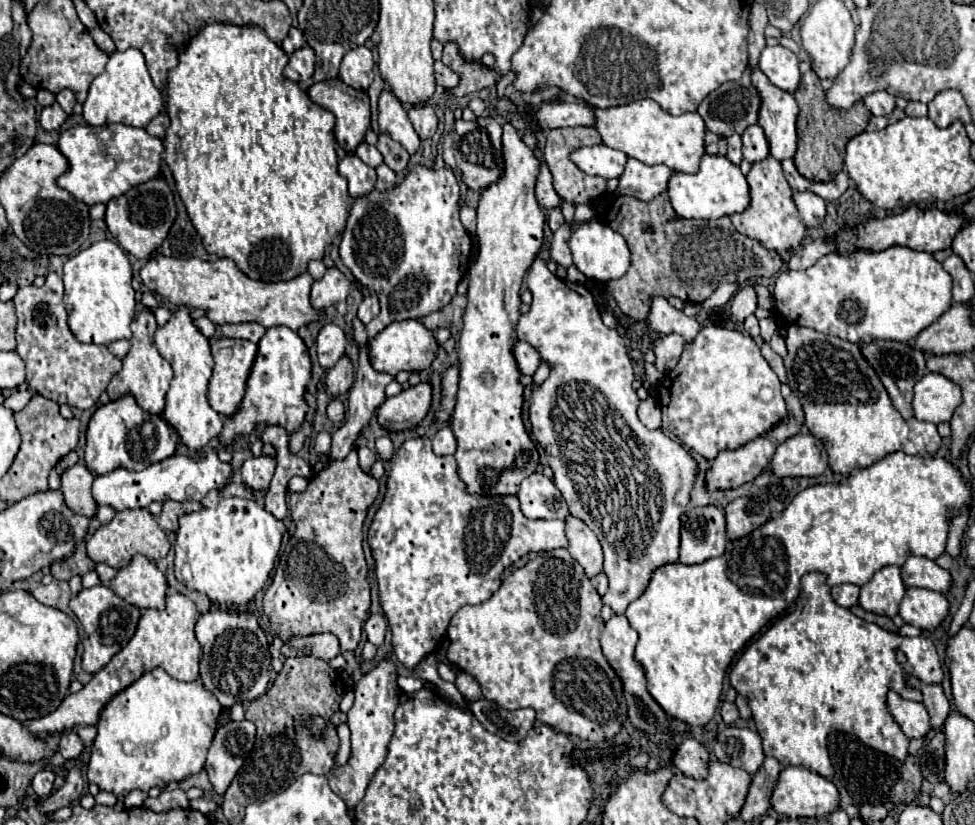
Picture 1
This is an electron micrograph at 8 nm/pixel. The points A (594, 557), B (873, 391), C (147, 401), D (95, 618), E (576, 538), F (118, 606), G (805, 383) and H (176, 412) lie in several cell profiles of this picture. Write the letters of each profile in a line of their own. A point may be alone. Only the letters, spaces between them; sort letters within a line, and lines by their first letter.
A E
B G
C
D F
H

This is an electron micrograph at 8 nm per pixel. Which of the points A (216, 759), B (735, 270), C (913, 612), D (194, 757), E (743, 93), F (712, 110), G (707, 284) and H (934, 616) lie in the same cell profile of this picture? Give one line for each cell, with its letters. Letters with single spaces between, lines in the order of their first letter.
A
B G
C H
D
E F

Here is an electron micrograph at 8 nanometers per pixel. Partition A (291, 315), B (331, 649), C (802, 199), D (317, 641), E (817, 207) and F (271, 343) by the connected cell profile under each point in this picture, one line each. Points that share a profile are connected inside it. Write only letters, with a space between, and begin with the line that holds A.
A
B D
C E
F

